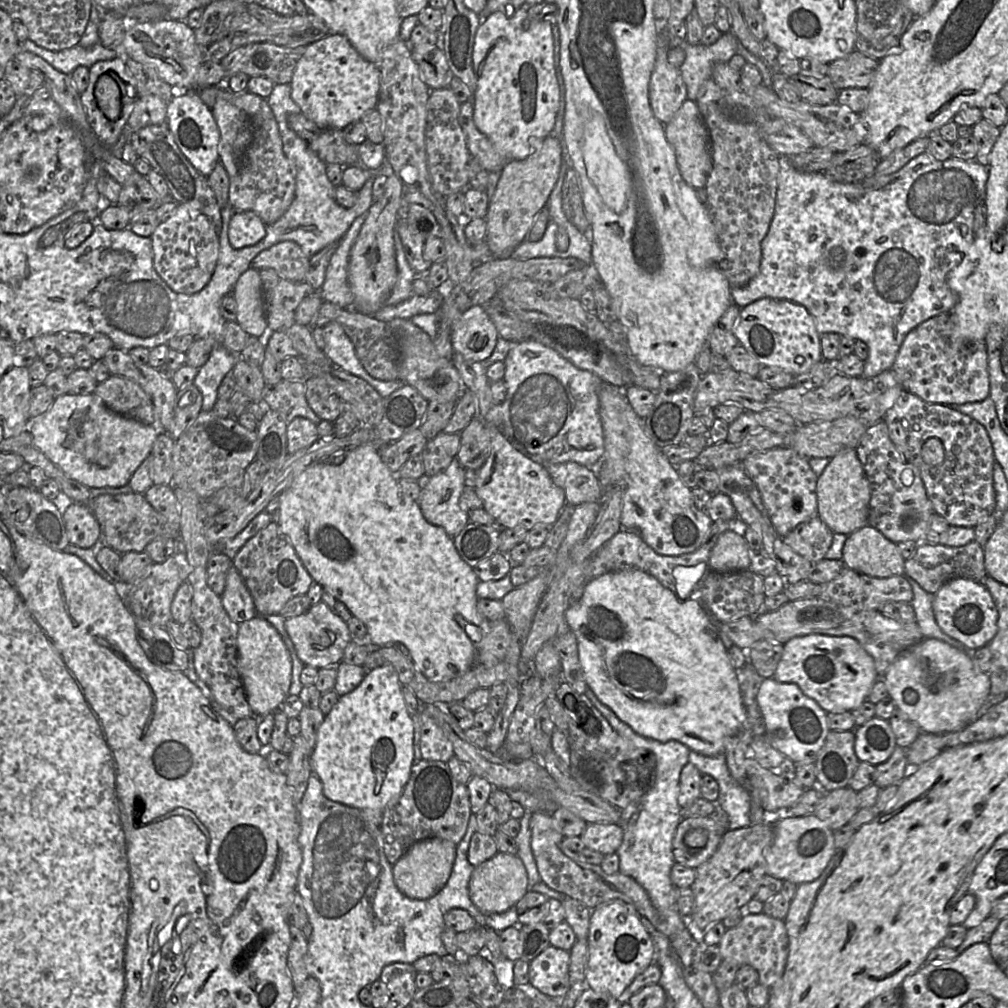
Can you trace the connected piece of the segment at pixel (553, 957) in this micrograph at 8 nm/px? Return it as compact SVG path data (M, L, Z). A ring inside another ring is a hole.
M549 945L529 962L529 983L552 998L562 998L569 989L569 962L569 951Z

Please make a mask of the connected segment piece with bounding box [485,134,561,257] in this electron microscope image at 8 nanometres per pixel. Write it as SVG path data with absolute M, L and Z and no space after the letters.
M550 134L523 160L508 160L501 171L494 195L489 201L485 217L485 241L495 257L509 257L533 226L536 216L546 205L557 182L561 166L560 141Z

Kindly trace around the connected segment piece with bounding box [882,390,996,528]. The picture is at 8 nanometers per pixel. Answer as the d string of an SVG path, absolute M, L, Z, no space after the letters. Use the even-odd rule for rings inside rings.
M902 390L882 420L887 424L890 438L900 453L919 469L934 512L942 516L950 526L974 528L995 512L993 467L996 460L989 435L982 424L951 406L924 401L906 390ZM932 437L938 438L944 447L944 460L939 465L929 465L923 461L921 456L924 442Z

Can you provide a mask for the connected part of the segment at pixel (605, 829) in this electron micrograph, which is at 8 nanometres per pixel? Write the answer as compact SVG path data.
M589 823L580 837L585 847L607 855L621 845L623 830L618 823Z

